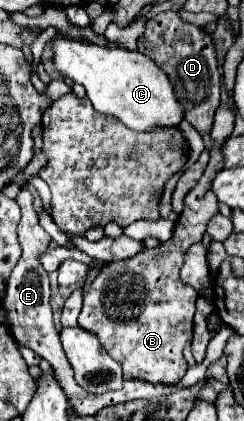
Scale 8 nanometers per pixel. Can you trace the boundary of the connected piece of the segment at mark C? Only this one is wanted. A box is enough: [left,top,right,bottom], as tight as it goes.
[48,38,184,132]

